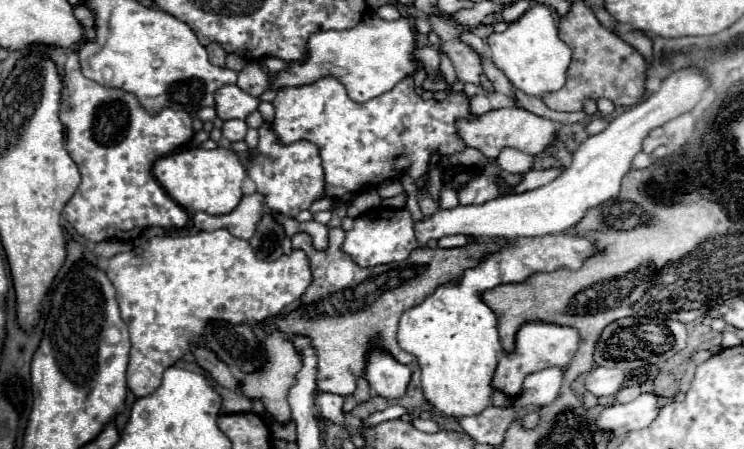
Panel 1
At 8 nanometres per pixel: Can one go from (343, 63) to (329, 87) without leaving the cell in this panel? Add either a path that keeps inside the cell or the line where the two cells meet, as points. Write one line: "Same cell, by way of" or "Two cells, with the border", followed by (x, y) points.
Two cells, with the border (290, 88), (307, 86), (317, 82), (320, 78), (332, 76), (346, 89), (349, 99), (359, 103), (367, 101)

